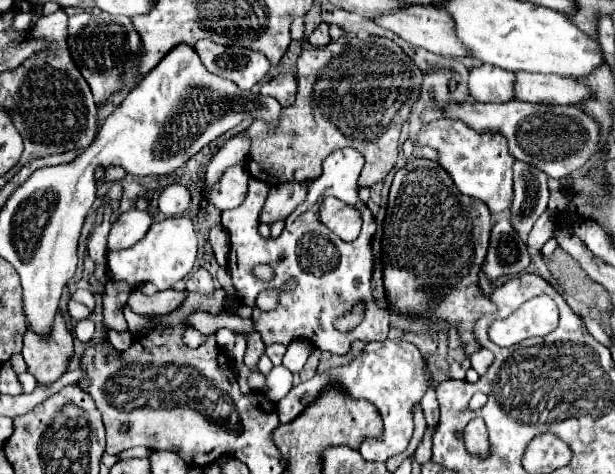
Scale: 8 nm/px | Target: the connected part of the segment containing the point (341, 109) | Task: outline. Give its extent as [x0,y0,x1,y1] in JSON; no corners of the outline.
[239,34,423,188]

